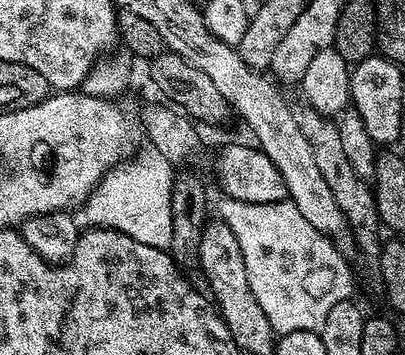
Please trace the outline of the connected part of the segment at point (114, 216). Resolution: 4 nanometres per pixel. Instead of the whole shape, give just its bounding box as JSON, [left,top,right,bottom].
[95,149,175,250]

